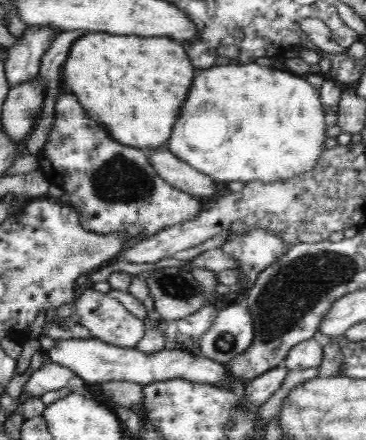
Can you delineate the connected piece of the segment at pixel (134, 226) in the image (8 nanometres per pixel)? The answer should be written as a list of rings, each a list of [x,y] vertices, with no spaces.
[[[63,90],[56,100],[56,116],[54,116],[54,122],[52,123],[47,141],[44,143],[42,150],[38,154],[39,160],[39,169],[43,175],[48,180],[49,184],[54,186],[59,186],[64,190],[68,196],[70,196],[69,203],[73,209],[78,214],[79,223],[88,231],[94,231],[96,234],[112,234],[115,231],[126,231],[129,233],[129,238],[132,238],[134,241],[130,242],[130,245],[136,243],[138,240],[150,238],[154,234],[158,234],[158,231],[164,230],[164,228],[170,228],[178,222],[184,222],[184,220],[192,220],[196,218],[204,206],[201,205],[199,198],[193,197],[188,193],[182,192],[178,187],[172,186],[170,183],[166,182],[154,169],[152,168],[152,163],[148,161],[148,152],[138,147],[124,146],[120,141],[115,141],[108,127],[105,126],[105,123],[100,124],[96,120],[90,120],[90,115],[85,112],[85,108],[82,107],[78,97],[74,93],[67,92]]]

